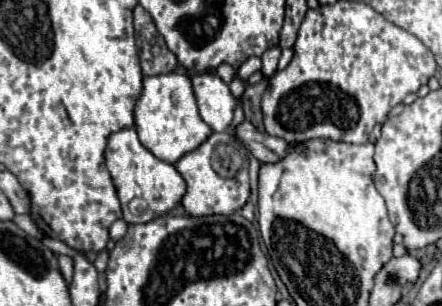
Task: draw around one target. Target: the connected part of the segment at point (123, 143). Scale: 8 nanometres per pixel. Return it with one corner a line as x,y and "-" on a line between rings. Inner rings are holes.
127,127
109,135
107,147
105,147
105,165
113,177
113,183
123,207
123,219
127,223
147,223
181,203
181,197
185,193
183,177
173,165
163,163
151,151
147,151
137,139
137,131
133,127
-
135,197
147,201
147,211
141,215
133,215
129,211
129,201

